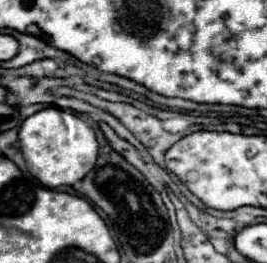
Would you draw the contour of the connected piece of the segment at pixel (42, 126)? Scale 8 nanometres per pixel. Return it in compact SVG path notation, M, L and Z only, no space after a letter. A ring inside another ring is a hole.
M54 106L28 116L20 126L18 140L28 172L46 188L58 188L82 180L94 168L98 158L94 130L76 114Z

